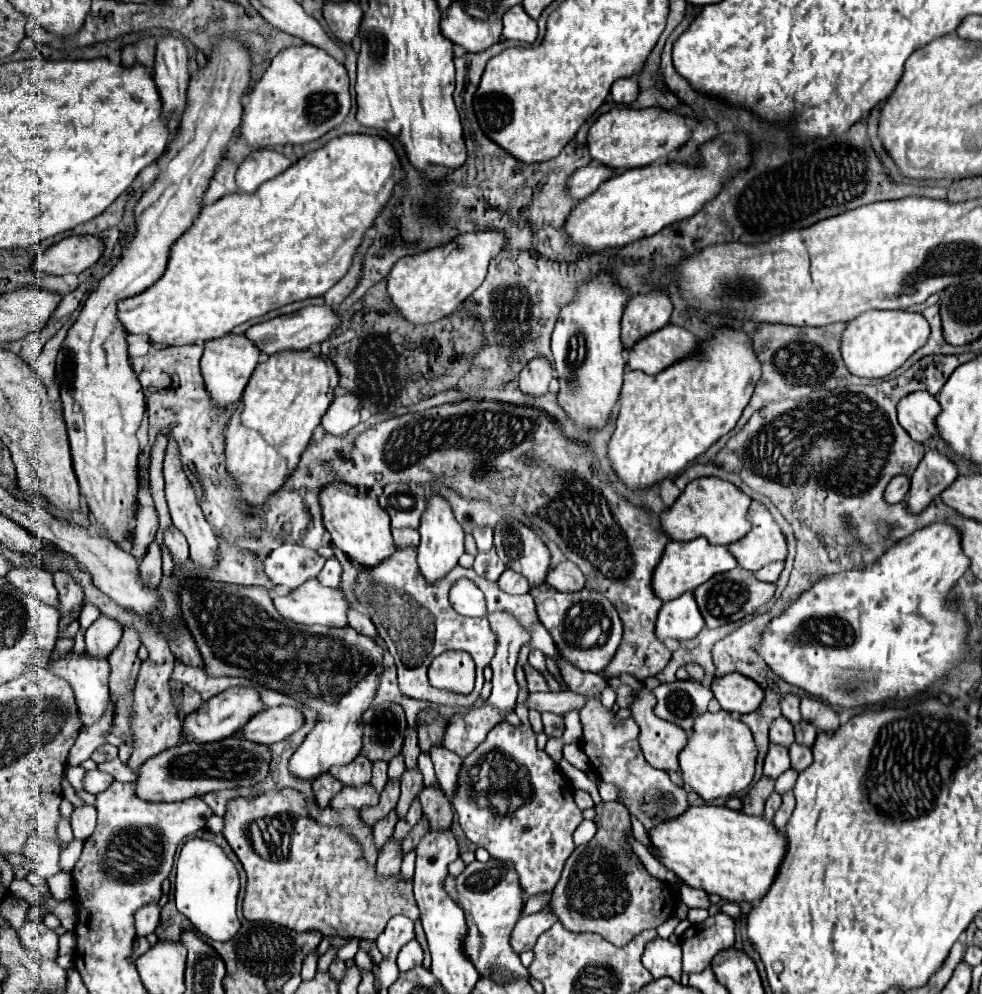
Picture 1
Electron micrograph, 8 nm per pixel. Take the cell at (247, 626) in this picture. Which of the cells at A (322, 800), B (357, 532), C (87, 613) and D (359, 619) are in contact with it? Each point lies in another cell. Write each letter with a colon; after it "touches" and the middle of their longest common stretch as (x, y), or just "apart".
A: touches (320, 777)
B: apart
C: apart
D: touches (365, 635)

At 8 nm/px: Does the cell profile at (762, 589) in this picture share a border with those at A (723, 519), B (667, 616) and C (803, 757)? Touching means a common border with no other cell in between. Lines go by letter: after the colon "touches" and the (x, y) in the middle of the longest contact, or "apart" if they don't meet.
A: apart
B: touches (698, 609)
C: apart

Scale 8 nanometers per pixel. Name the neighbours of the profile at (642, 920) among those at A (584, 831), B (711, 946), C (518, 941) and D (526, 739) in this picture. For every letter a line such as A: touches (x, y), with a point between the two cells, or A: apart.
A: touches (591, 838)
B: apart
C: touches (552, 912)
D: touches (562, 869)

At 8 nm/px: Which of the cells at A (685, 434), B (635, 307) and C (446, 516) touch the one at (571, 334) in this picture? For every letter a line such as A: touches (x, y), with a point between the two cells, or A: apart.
A: touches (619, 392)
B: touches (620, 327)
C: apart

